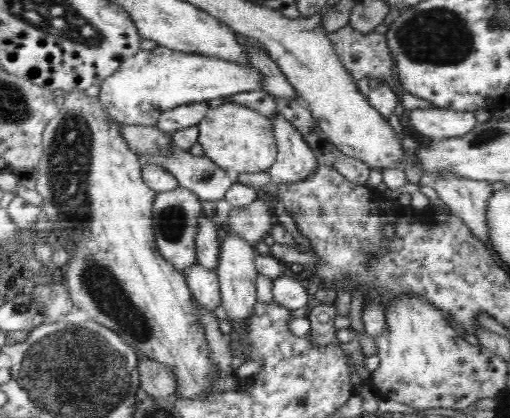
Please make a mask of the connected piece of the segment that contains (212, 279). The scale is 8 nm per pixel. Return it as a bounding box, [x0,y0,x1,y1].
[185,262,221,312]

